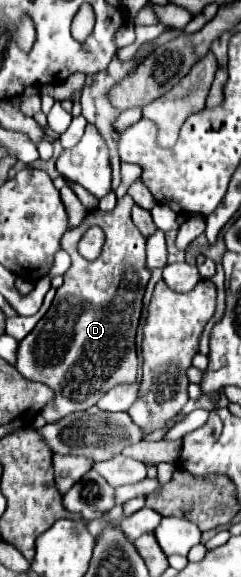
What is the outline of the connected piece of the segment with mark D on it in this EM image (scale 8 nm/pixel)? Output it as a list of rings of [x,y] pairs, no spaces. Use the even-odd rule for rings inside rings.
[[[126,194],[126,196],[118,198],[116,208],[112,212],[102,212],[96,208],[86,214],[86,218],[80,222],[80,226],[68,230],[62,236],[62,248],[70,254],[72,266],[64,274],[64,284],[56,290],[50,310],[36,324],[36,328],[20,342],[16,370],[28,380],[46,384],[54,392],[54,398],[40,410],[40,414],[44,416],[44,420],[48,424],[56,422],[76,410],[88,410],[110,388],[120,386],[120,384],[132,384],[132,380],[136,380],[138,358],[136,358],[134,338],[136,338],[136,328],[138,328],[138,320],[140,320],[144,288],[150,280],[150,270],[146,266],[146,238],[140,234],[140,230],[134,226],[132,218],[130,218],[132,206],[134,206],[134,200]],[[90,226],[100,226],[106,234],[102,254],[94,262],[84,260],[76,250],[78,240]]]

